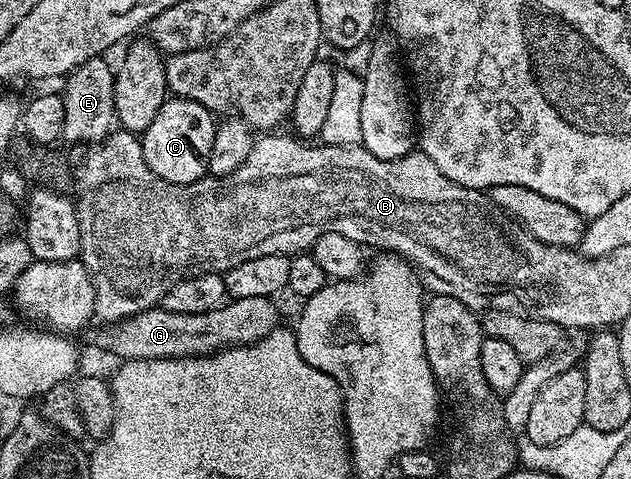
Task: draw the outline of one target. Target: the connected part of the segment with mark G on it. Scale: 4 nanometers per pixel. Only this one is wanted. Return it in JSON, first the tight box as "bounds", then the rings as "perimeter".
{"bounds":[93,298,280,361],"perimeter":[[[271,298],[228,299],[219,308],[201,314],[177,314],[156,306],[110,326],[99,326],[93,344],[112,351],[124,361],[135,359],[185,359],[209,356],[224,348],[250,346],[280,323],[276,301]]]}

